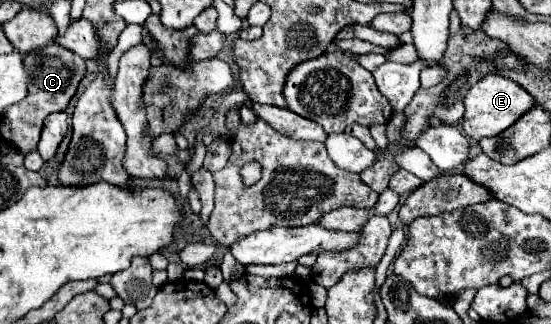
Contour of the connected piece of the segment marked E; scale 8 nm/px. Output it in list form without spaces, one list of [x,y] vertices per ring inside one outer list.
[[[489,74],[489,76],[481,78],[479,82],[475,82],[467,90],[467,96],[463,98],[463,104],[465,104],[463,132],[469,138],[479,142],[481,138],[497,136],[499,132],[513,126],[515,120],[519,120],[523,114],[527,114],[535,106],[535,100],[517,82],[513,82],[509,78],[503,78],[503,76],[497,76],[497,74]]]

